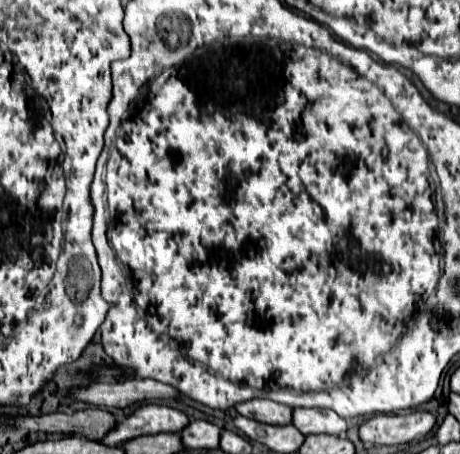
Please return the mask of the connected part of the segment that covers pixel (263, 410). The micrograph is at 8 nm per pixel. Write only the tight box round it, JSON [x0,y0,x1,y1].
[236,399,294,425]

